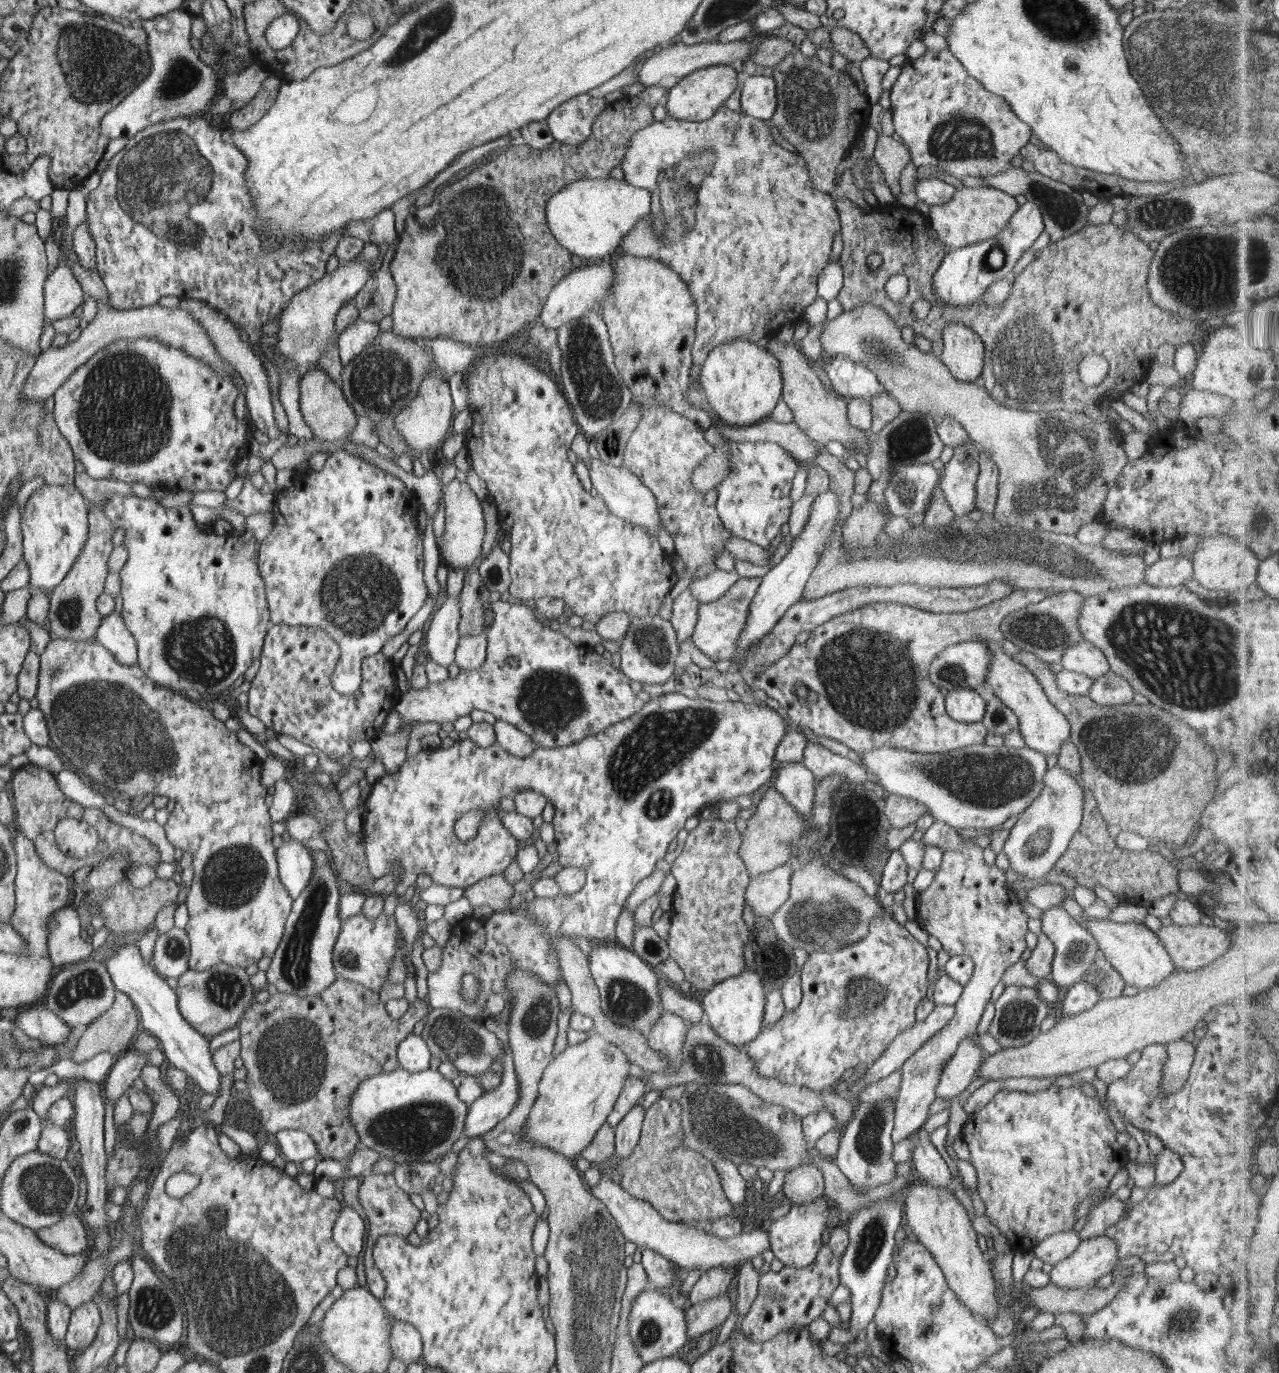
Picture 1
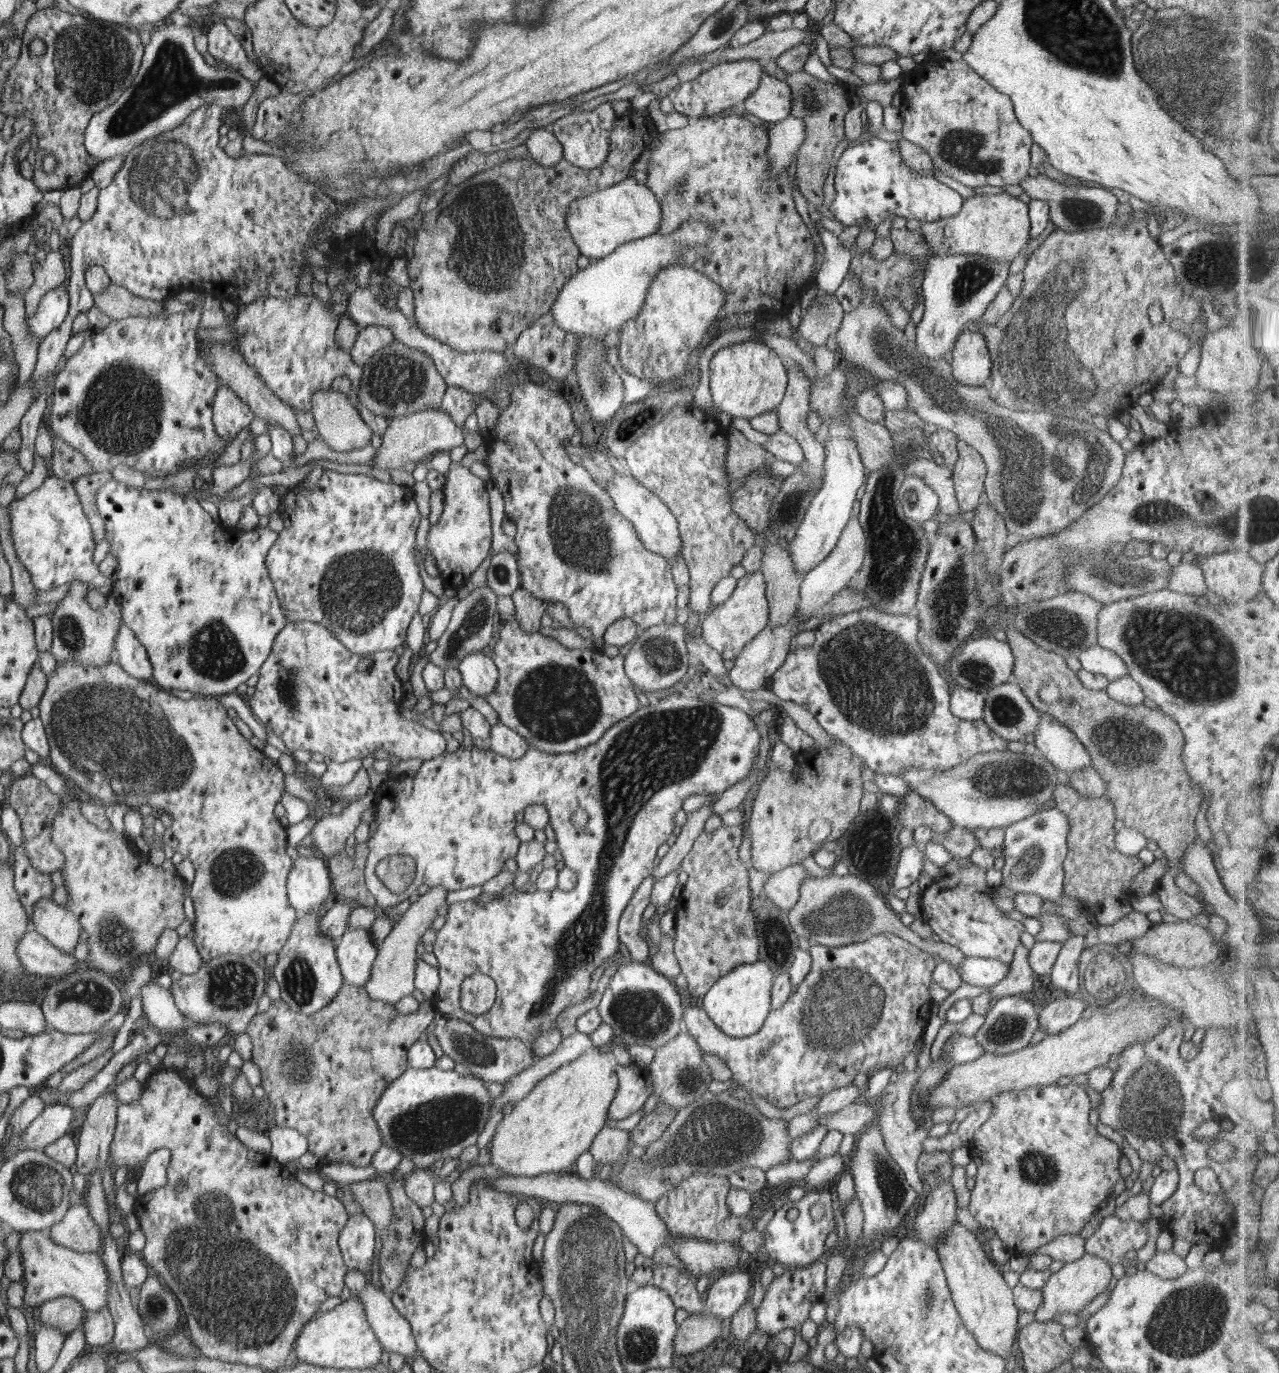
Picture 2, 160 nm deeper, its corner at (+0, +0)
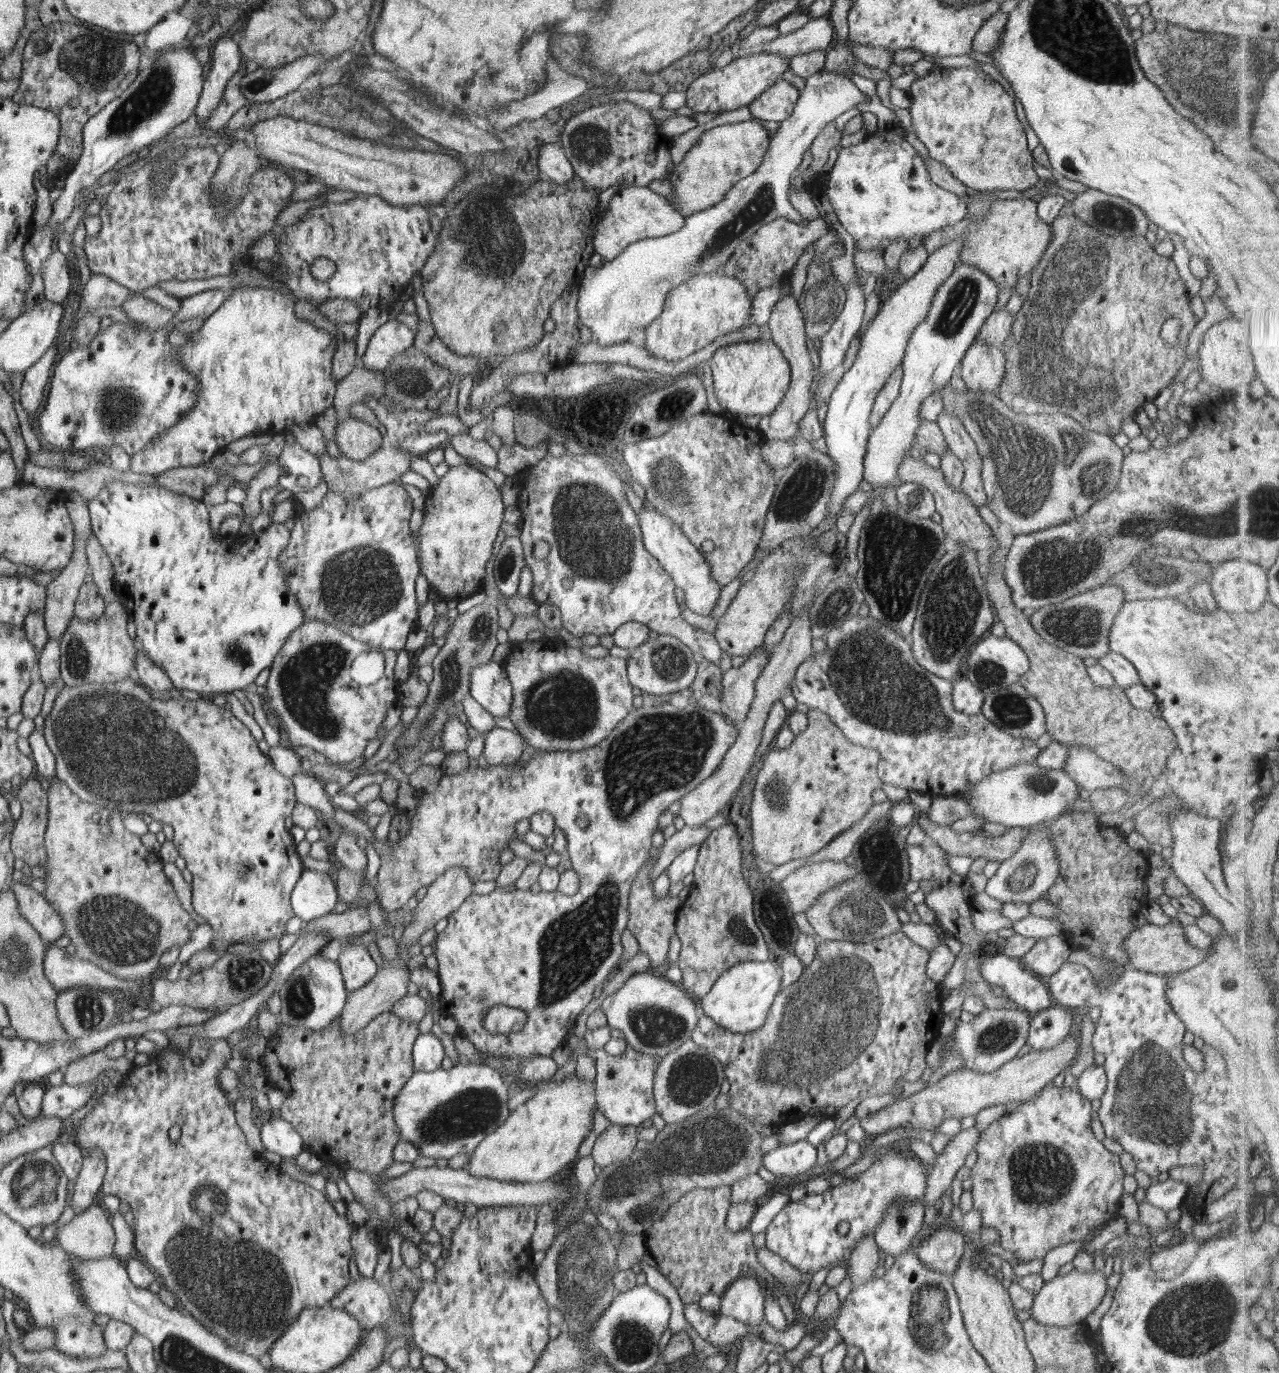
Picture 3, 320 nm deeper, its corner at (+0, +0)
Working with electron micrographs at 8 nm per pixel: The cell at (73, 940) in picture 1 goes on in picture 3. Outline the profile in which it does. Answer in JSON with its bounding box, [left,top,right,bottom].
[11,882,65,943]

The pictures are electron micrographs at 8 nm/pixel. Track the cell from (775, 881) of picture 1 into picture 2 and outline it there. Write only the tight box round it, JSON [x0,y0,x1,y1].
[762,864,809,912]

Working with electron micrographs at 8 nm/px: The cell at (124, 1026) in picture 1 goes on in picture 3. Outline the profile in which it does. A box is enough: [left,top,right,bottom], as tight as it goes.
[64,1050,134,1086]

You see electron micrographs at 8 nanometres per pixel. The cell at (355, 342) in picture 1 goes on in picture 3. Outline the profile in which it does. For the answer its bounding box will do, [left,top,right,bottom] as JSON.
[362,318,415,371]

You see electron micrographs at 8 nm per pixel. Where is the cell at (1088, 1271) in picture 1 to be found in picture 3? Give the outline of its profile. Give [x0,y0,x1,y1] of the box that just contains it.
[1031,1267,1107,1326]

